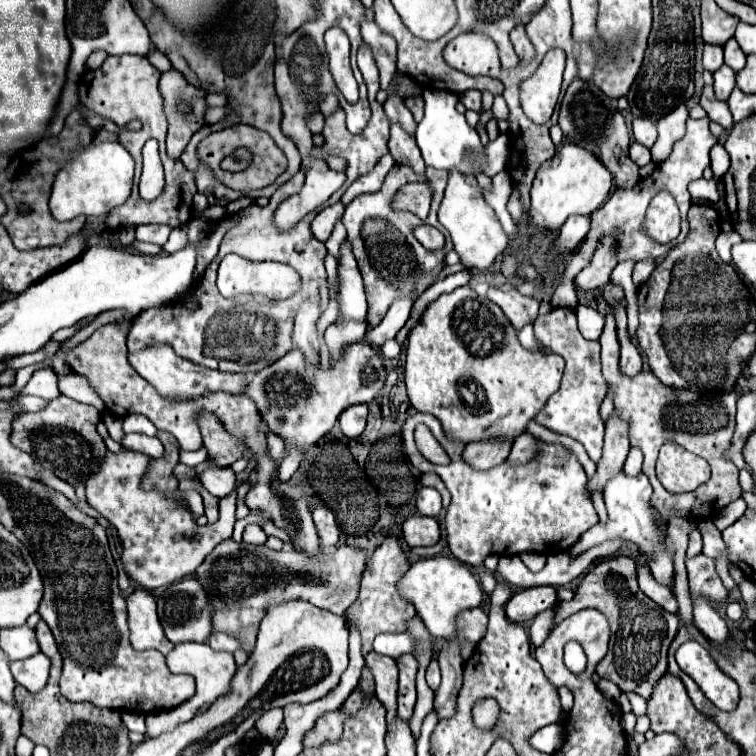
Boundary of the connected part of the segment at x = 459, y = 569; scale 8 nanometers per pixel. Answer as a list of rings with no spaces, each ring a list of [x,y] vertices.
[[[432,556],[410,564],[408,572],[398,580],[398,592],[406,602],[416,608],[428,632],[434,638],[446,640],[456,636],[456,616],[462,610],[480,606],[482,602],[482,588],[472,576],[472,572],[460,560],[450,556]]]

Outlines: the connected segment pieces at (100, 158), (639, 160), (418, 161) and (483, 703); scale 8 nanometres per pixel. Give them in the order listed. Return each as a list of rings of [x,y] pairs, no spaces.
[[[100,142],[84,146],[74,158],[56,174],[50,212],[56,220],[66,222],[76,216],[106,216],[112,208],[124,204],[132,190],[134,160],[118,142]]]
[[[638,142],[630,144],[630,158],[638,164],[638,166],[646,166],[650,162],[650,150]]]
[[[398,124],[390,126],[388,138],[388,152],[396,160],[396,164],[408,164],[416,174],[424,174],[426,164],[420,156],[420,148],[416,148],[414,136],[406,134]]]
[[[486,698],[486,700],[480,700],[476,702],[472,714],[474,714],[474,722],[476,726],[480,728],[492,728],[496,724],[496,718],[498,718],[498,704],[493,698]]]

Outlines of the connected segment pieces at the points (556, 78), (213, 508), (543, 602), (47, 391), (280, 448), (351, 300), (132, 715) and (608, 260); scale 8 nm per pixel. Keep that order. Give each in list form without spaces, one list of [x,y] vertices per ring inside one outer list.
[[[561,49],[548,51],[535,71],[533,85],[521,95],[521,106],[532,122],[542,124],[550,120],[561,91],[565,63],[565,53]]]
[[[198,486],[196,490],[198,490],[200,496],[204,498],[204,506],[206,506],[206,518],[208,518],[208,522],[210,522],[210,524],[216,522],[216,520],[218,520],[218,498],[212,496],[204,486]]]
[[[536,586],[522,592],[516,592],[506,604],[506,616],[512,622],[526,622],[550,608],[556,602],[556,588],[552,586]]]
[[[40,368],[32,374],[32,378],[28,380],[28,384],[20,390],[20,394],[16,394],[14,398],[10,398],[8,402],[14,404],[16,398],[20,396],[26,396],[26,394],[32,394],[32,396],[40,396],[40,398],[46,398],[46,400],[54,400],[60,396],[58,392],[58,384],[56,384],[56,376],[54,376],[54,370],[52,368]]]
[[[268,430],[268,450],[270,450],[270,456],[274,458],[274,460],[282,460],[282,452],[284,452],[284,440],[278,436],[278,434],[274,434],[274,432],[270,432]]]
[[[344,240],[344,244],[340,246],[340,260],[338,260],[338,284],[332,286],[328,284],[328,292],[330,294],[336,294],[336,302],[338,302],[338,310],[340,310],[340,316],[338,320],[326,328],[326,334],[324,334],[324,342],[328,346],[328,354],[330,354],[330,360],[338,360],[342,354],[344,354],[344,348],[348,344],[354,344],[358,340],[362,340],[364,332],[368,330],[368,322],[366,322],[366,296],[364,296],[364,286],[362,286],[362,276],[360,276],[360,270],[356,266],[356,260],[354,260],[354,254],[352,254],[352,248],[350,248],[350,242]]]
[[[120,710],[122,722],[128,730],[132,732],[140,732],[146,734],[146,726],[144,726],[144,714],[136,714],[136,712],[128,712],[128,710]]]
[[[610,232],[608,236],[600,238],[600,248],[596,248],[588,268],[582,268],[582,272],[576,276],[574,284],[584,290],[594,290],[594,288],[608,284],[610,274],[612,274],[614,266],[618,264],[614,250],[616,250],[616,238]]]

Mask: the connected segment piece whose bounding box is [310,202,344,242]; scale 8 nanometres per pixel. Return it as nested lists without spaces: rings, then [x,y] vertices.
[[[340,202],[334,204],[334,206],[324,208],[322,212],[318,212],[318,216],[310,224],[312,234],[316,236],[316,240],[326,242],[328,236],[330,236],[330,232],[332,232],[332,228],[334,228],[334,224],[336,224],[336,220],[340,220],[342,214],[344,214],[344,206]]]

